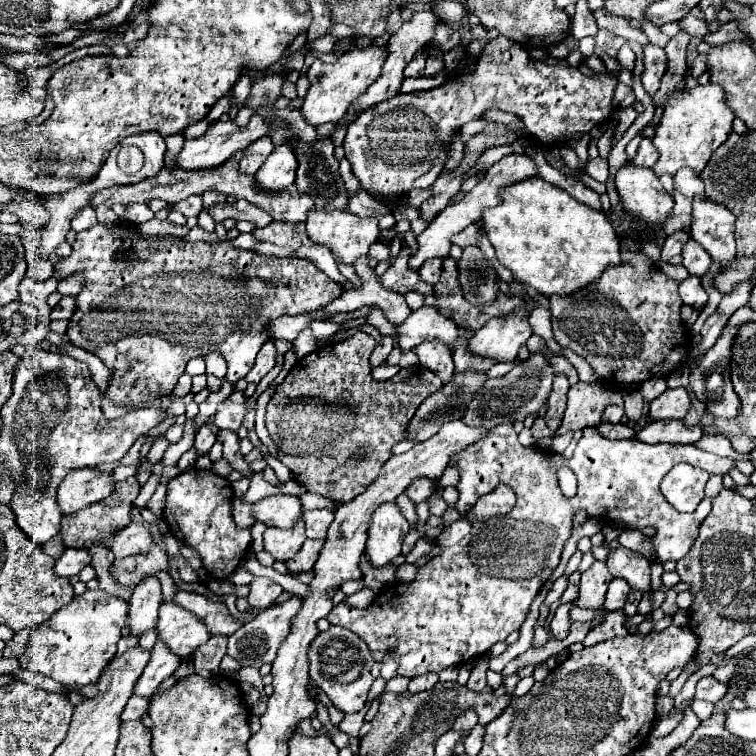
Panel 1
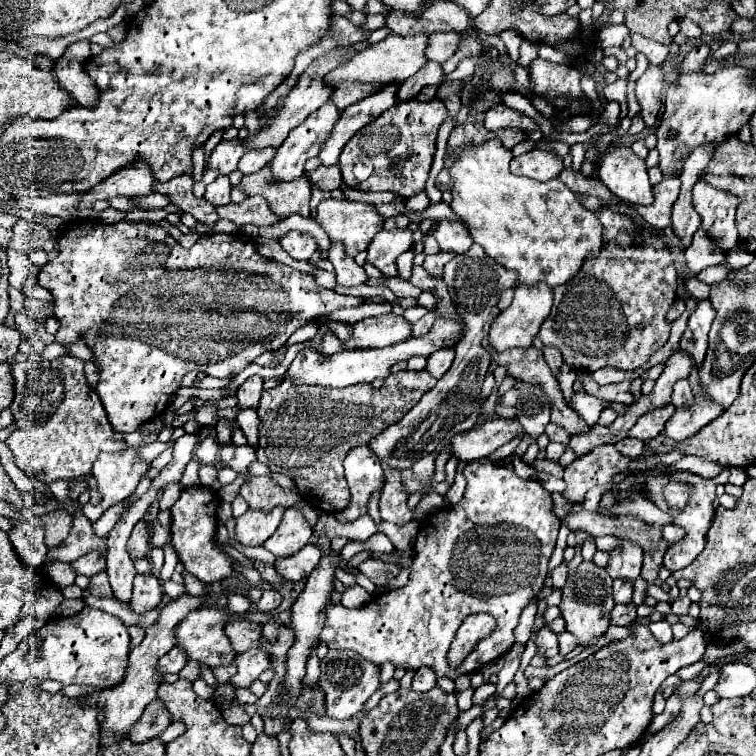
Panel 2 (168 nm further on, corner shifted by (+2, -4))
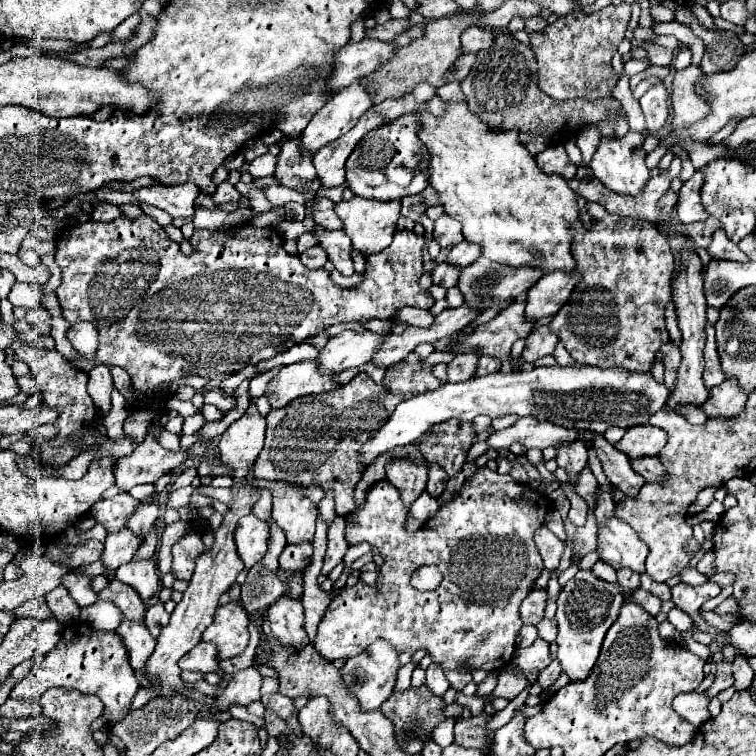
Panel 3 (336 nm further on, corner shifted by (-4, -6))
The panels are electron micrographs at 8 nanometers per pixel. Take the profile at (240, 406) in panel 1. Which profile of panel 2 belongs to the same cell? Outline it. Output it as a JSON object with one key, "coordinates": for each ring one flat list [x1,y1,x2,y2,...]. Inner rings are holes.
{"coordinates":[[203,405,203,407,199,407,197,411,195,411,195,419,201,423,201,425,209,425,213,419,215,419,215,407,207,407,207,405]]}

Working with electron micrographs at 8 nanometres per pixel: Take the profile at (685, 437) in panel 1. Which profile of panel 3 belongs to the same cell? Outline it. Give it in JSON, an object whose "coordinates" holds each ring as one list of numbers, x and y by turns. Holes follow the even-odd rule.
{"coordinates":[[725,379,719,387,709,391,707,401,701,405,707,419,731,419,743,411,747,393,737,387,737,381]]}

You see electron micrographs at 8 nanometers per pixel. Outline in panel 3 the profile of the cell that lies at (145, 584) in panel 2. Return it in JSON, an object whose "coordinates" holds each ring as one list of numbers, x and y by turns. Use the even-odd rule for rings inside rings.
{"coordinates":[[153,559,131,561,127,565,121,565,115,571,115,579,119,579,121,583,131,585,139,593,139,597,143,601,151,601,159,593,159,589,161,589,157,563]]}

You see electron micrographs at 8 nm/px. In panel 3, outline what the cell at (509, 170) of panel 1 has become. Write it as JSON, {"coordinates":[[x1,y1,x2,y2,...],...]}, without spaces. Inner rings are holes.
{"coordinates":[[561,143,551,145,545,151,541,151,539,155,535,155,535,161,537,161,537,167,549,175,557,173,557,175,563,175,563,179,573,179,573,175,577,173,577,165,573,165,569,161,567,151]]}

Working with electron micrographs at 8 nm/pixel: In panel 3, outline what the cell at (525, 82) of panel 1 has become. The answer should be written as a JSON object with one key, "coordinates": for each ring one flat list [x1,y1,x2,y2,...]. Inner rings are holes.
{"coordinates":[[407,113,375,131,369,131,357,143,347,159,347,185,355,195,365,199,403,199,421,193,429,185,429,159,431,155,427,155,427,147,423,147,423,141,419,139,419,119,415,119,413,113]]}

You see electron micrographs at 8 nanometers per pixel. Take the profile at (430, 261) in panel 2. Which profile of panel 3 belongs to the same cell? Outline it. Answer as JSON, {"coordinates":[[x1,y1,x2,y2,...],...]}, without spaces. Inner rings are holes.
{"coordinates":[[463,241,463,243,459,243,459,245,455,245,455,247,451,249,447,261,449,261,453,267,459,267,459,269,461,269,461,267,467,267,467,265,475,263,475,261,479,259,479,255,481,255,479,245,473,245,473,243]]}

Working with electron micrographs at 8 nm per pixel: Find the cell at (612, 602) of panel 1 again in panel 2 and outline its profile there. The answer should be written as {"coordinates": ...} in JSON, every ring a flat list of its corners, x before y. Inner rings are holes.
{"coordinates":[[625,579,613,581,613,597,617,603,631,603,631,595,633,595,633,583]]}

